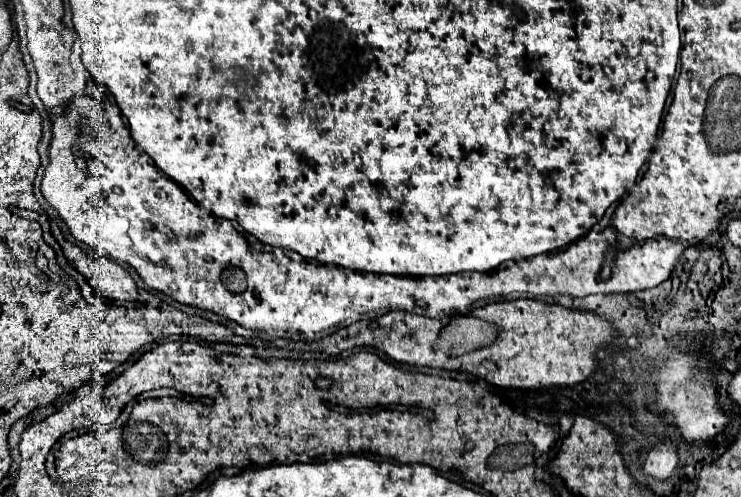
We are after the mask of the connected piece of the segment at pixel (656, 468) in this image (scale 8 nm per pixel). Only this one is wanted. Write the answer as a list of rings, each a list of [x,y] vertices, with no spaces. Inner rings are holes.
[[[664,441],[662,445],[658,445],[656,449],[652,449],[642,465],[642,471],[654,479],[670,479],[674,469],[678,463],[678,455],[676,455],[676,447],[670,441]]]

